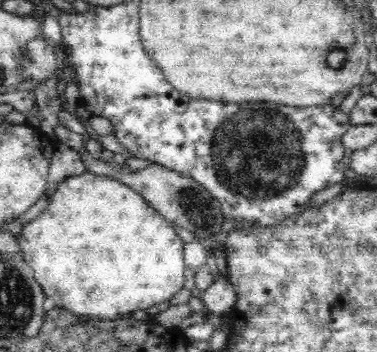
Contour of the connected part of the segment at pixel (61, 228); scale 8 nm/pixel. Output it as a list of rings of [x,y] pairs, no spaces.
[[[86,171],[82,175],[66,178],[56,187],[56,193],[52,195],[52,199],[48,203],[48,209],[42,215],[38,215],[34,221],[29,221],[18,237],[19,247],[22,247],[22,255],[24,255],[23,259],[25,263],[28,263],[34,269],[34,277],[42,285],[46,298],[52,297],[56,301],[56,308],[64,309],[74,314],[104,320],[114,319],[122,314],[131,315],[138,310],[147,310],[157,304],[168,302],[184,287],[184,272],[187,267],[184,254],[185,243],[180,239],[176,229],[172,227],[172,222],[164,219],[158,213],[158,210],[148,204],[137,191],[110,176],[99,176],[93,172]]]

